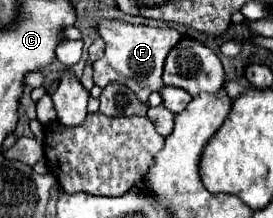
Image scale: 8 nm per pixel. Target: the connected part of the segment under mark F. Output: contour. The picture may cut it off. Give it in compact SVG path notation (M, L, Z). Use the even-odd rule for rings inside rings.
M103 19L97 25L99 37L105 41L105 53L101 59L93 63L93 79L95 85L105 87L109 81L121 81L129 85L129 89L135 89L137 97L147 103L147 97L151 91L161 91L163 81L163 63L167 53L177 45L181 35L173 27L147 27L147 25L131 25L119 19Z

